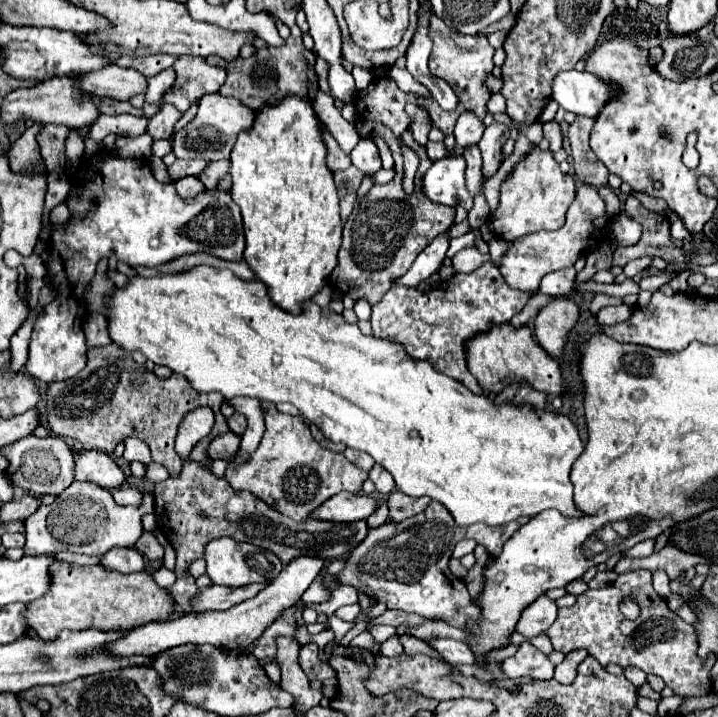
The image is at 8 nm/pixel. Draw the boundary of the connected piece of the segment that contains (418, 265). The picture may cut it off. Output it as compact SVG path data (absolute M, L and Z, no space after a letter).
M441 233L418 255L418 259L414 261L414 265L410 267L410 271L404 277L398 277L394 281L394 285L408 285L408 287L416 287L420 281L426 281L432 273L438 271L438 267L442 265L442 259L446 257L446 251L450 246L450 239L447 233Z

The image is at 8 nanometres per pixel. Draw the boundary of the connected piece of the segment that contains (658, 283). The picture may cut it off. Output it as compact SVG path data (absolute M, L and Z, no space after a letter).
M675 271L671 273L661 272L656 275L646 277L639 283L640 290L648 290L652 293L658 291L658 289L668 283L672 278L680 274L681 272Z

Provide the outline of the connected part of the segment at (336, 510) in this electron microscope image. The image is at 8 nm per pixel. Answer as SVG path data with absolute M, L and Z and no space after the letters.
M342 491L334 497L330 497L324 505L320 505L312 519L324 519L324 521L336 521L336 523L352 523L360 519L368 519L376 511L376 499L372 495L360 495L360 493L348 493Z

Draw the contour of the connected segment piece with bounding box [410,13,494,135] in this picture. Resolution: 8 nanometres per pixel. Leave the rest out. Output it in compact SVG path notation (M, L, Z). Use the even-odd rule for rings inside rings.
M432 13L432 21L430 21L430 31L428 33L430 33L432 43L434 43L432 57L430 57L430 71L432 71L432 75L438 75L438 77L450 81L454 93L460 99L460 105L458 105L456 111L448 113L448 111L440 109L440 105L436 105L434 99L424 99L424 97L410 97L410 99L414 103L418 103L418 105L424 105L430 111L432 125L438 127L442 133L450 135L454 125L456 125L456 119L460 117L460 113L464 109L470 109L480 119L484 119L484 115L486 115L486 101L490 97L490 91L486 87L486 79L492 75L492 67L494 67L492 55L494 55L494 49L492 49L492 45L488 43L488 39L484 35L476 35L476 37L460 35L460 33L448 29L448 25L444 25L444 21L440 21L434 13ZM422 99L424 99L424 103L422 103Z

